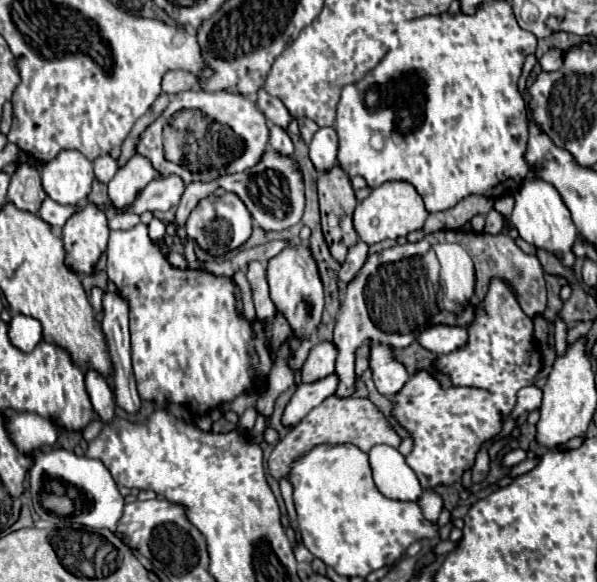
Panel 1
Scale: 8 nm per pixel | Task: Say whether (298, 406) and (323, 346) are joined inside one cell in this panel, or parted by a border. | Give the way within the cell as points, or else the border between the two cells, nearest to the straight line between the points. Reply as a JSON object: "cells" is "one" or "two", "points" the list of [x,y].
{"cells":"two","points":[[302,382],[314,383],[315,381],[320,381],[321,379],[323,379],[323,377],[327,377],[327,375],[331,375],[331,373],[335,372]]}

